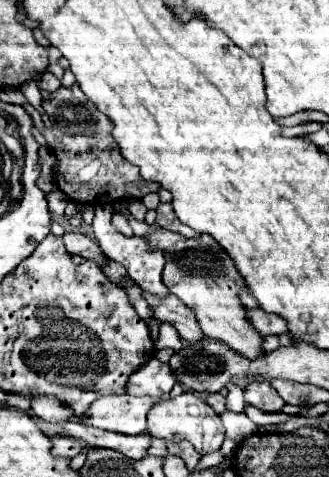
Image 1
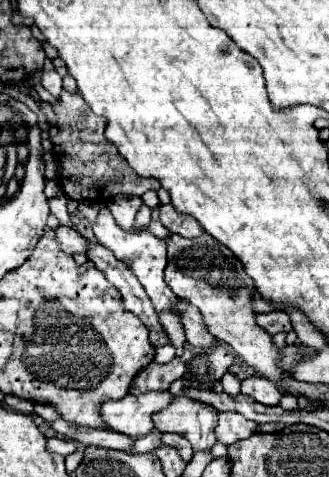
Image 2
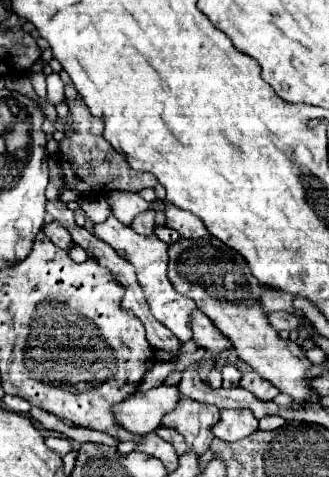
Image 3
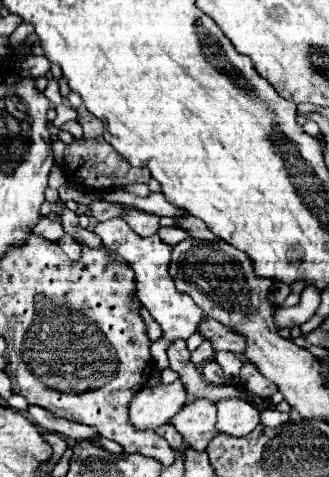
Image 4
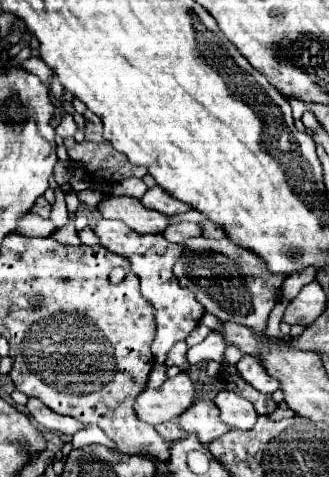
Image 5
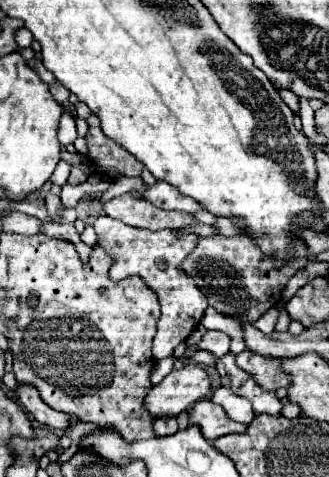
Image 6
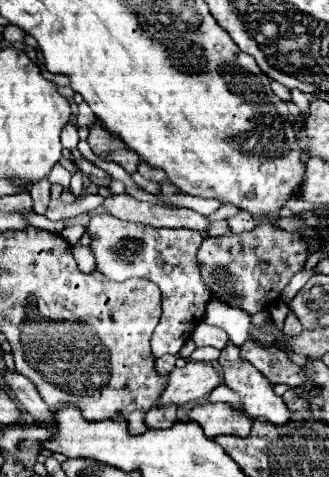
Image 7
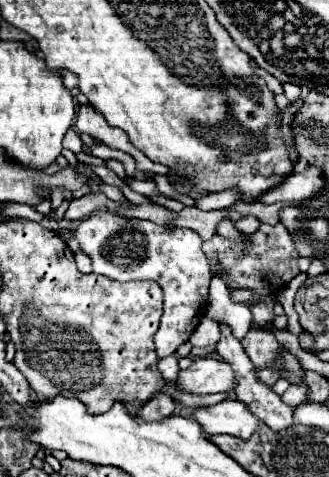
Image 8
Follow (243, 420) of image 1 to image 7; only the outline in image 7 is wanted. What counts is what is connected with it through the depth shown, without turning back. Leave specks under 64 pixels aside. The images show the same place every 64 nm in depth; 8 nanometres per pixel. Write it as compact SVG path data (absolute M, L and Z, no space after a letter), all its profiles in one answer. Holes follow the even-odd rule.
M220 386L220 388L216 388L214 392L210 392L210 396L208 396L208 402L228 402L228 404L236 404L236 408L244 408L242 404L240 404L240 398L236 396L236 392L232 392L228 386Z

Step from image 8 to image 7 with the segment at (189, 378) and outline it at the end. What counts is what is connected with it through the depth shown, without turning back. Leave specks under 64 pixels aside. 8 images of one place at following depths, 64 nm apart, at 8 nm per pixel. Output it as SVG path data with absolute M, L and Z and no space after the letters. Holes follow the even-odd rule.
M188 360L184 368L172 370L172 376L168 376L168 384L156 404L184 406L188 402L206 398L208 392L212 392L220 384L222 376L216 366L212 366L210 362Z

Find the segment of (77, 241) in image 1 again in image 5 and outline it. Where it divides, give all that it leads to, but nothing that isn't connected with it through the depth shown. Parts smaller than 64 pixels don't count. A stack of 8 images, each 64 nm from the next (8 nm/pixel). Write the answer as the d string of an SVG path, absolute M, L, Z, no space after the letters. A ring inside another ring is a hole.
M24 214L18 220L18 232L24 236L50 236L56 226L50 220L44 220L36 214Z

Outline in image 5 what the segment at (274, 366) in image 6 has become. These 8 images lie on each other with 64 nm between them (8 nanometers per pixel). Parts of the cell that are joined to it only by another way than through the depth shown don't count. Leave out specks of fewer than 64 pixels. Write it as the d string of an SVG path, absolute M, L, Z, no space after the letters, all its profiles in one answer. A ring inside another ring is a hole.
M244 354L242 360L236 364L236 368L238 368L240 376L244 376L244 380L248 380L256 390L260 390L264 394L272 394L280 388L280 382L274 376L270 376L266 372L264 364L254 356Z

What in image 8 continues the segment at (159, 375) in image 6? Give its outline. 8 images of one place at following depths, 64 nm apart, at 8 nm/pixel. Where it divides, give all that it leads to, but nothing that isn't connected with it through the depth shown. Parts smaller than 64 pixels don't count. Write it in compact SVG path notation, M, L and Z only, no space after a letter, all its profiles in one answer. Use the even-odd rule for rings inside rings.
M168 356L164 360L158 360L158 370L162 374L162 378L170 384L176 384L178 382L178 374L180 374L180 368L176 364L176 356Z

